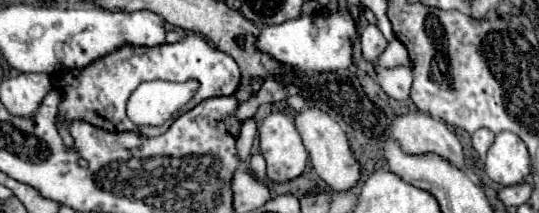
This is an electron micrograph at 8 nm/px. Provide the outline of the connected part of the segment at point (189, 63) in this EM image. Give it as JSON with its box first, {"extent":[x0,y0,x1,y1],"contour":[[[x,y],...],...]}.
{"extent":[52,34,240,136],"contour":[[[186,34],[180,42],[158,44],[158,46],[130,46],[124,44],[116,52],[110,52],[84,68],[66,68],[52,74],[52,84],[62,92],[60,100],[60,136],[68,132],[68,126],[76,120],[84,120],[96,128],[108,132],[136,132],[140,136],[160,136],[168,130],[172,120],[162,126],[136,126],[126,116],[128,96],[136,90],[138,84],[146,80],[168,80],[168,82],[186,82],[196,78],[200,82],[198,94],[176,114],[192,110],[196,104],[216,96],[232,96],[240,86],[240,68],[236,60],[220,50],[214,50],[200,34]]]}

